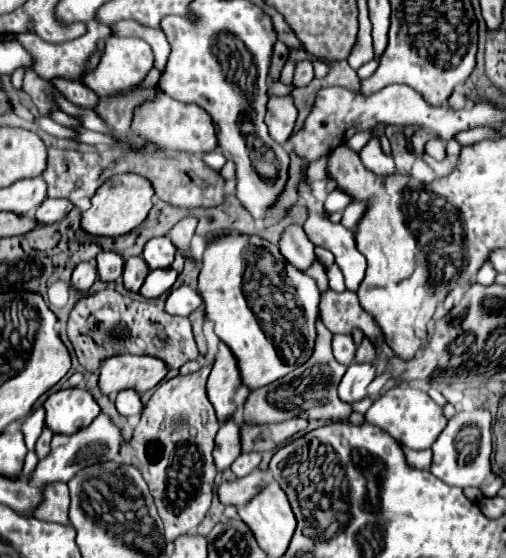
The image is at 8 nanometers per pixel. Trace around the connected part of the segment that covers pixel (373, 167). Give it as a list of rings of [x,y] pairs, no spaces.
[[[380,123],[371,129],[373,135],[370,141],[366,143],[366,147],[360,151],[362,163],[364,163],[372,173],[376,173],[376,175],[380,175],[380,177],[388,177],[388,175],[392,175],[392,173],[396,171],[392,157],[388,157],[388,155],[382,153],[379,141],[379,137],[384,134],[385,125],[384,123]]]

